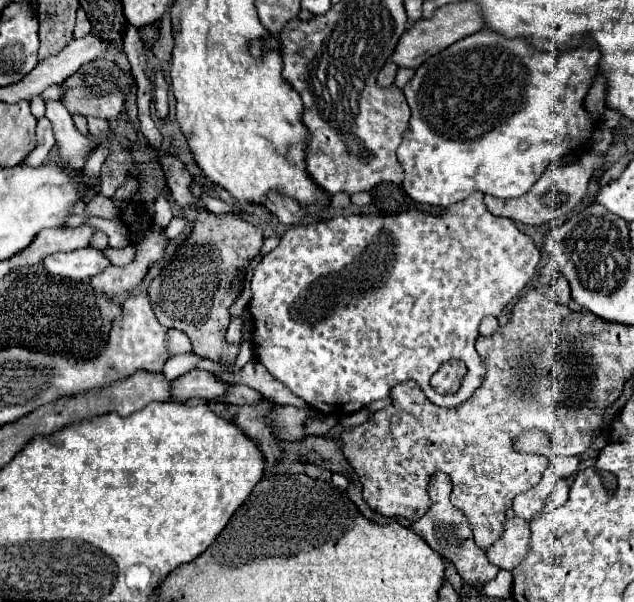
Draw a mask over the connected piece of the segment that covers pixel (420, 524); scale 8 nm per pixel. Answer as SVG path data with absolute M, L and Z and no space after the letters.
M446 474L432 476L432 482L430 482L432 506L430 506L430 510L428 510L426 516L422 516L420 520L416 520L412 524L412 530L416 534L420 534L434 552L438 552L442 558L450 560L454 564L454 568L458 570L458 574L462 576L464 582L468 582L472 586L478 586L478 584L484 584L484 582L496 578L496 574L498 574L500 568L494 566L488 560L488 556L484 554L484 550L480 550L474 544L470 522L466 522L466 516L458 508L454 508L450 504L450 490L452 490L452 484L450 484L450 478Z

